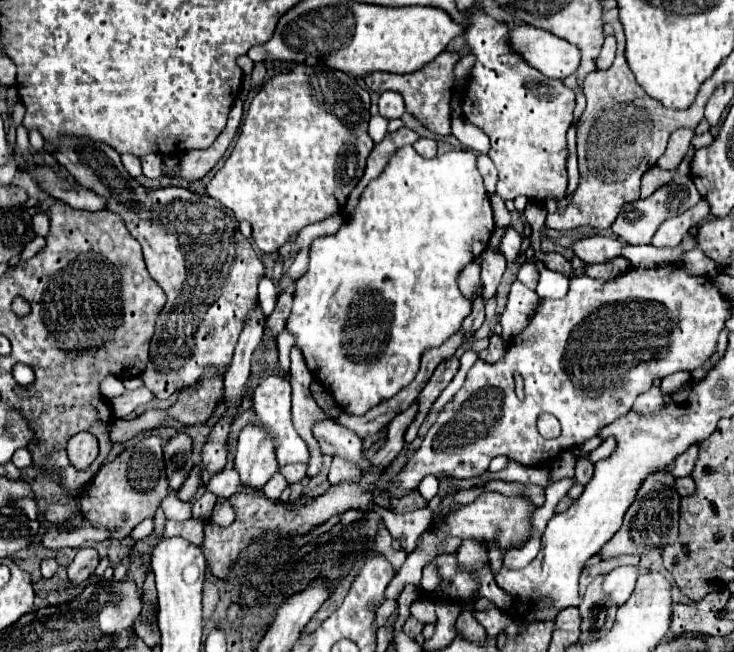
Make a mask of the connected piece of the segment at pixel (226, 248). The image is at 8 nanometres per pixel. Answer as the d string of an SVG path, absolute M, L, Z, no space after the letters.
M70 137L64 139L56 151L46 143L46 151L54 153L56 159L68 169L78 185L94 191L106 199L106 209L120 215L130 235L142 245L148 273L160 283L168 301L158 315L156 333L150 343L150 363L142 373L144 385L158 397L168 399L172 393L200 383L208 369L224 373L230 367L238 335L242 333L248 313L258 305L258 283L266 275L262 259L254 253L250 241L240 233L238 221L226 207L208 195L196 195L184 187L160 187L148 189L128 175L120 163L120 155L104 145L90 139Z

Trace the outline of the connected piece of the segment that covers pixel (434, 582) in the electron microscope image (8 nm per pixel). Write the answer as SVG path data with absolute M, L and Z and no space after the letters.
M426 565L424 571L422 571L422 583L420 583L420 587L424 591L436 591L438 583L440 583L440 577L438 577L434 565Z

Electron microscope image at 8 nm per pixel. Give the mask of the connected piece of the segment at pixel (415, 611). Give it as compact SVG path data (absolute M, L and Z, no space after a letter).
M416 599L414 605L410 607L410 615L416 617L424 625L436 625L436 613L434 613L434 603L430 599Z

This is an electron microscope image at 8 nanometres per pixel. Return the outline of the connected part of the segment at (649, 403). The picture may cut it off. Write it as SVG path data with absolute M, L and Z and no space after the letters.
M652 387L650 391L642 393L636 399L632 411L634 413L658 413L662 407L664 407L664 395L662 395L662 391L658 387Z

